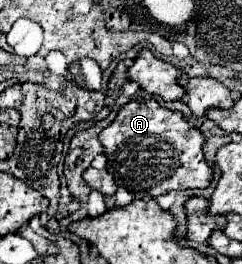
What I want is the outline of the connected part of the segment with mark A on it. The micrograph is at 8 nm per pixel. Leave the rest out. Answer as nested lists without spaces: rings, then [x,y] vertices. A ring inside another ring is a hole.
[[[131,100],[119,110],[117,118],[99,134],[99,142],[105,148],[107,170],[115,176],[115,182],[127,188],[137,200],[151,200],[171,190],[207,188],[213,180],[213,166],[207,164],[203,158],[203,144],[205,144],[203,132],[191,126],[181,112],[171,112],[157,104],[151,106],[139,100]]]

